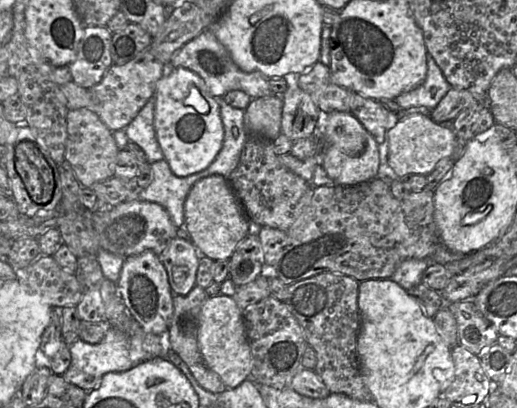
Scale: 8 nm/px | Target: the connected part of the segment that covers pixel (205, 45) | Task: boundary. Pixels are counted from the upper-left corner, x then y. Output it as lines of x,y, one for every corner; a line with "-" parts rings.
210,29
203,31
181,47
171,59
169,66
172,68
182,67
199,75
214,98
223,98
226,93
232,90
243,91
252,99
268,96
272,93
268,83
271,78
267,78
259,71
242,71

